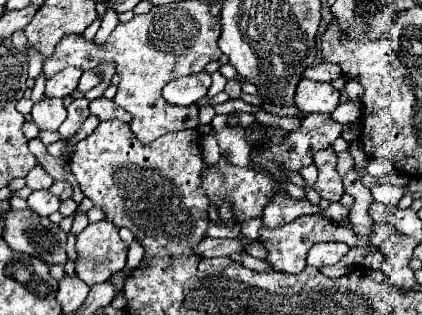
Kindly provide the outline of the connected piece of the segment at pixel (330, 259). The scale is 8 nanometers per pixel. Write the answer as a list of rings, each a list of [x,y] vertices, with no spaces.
[[[318,243],[312,245],[312,249],[308,251],[308,265],[312,267],[324,267],[324,265],[334,265],[338,263],[346,253],[348,253],[348,245],[346,243]]]

